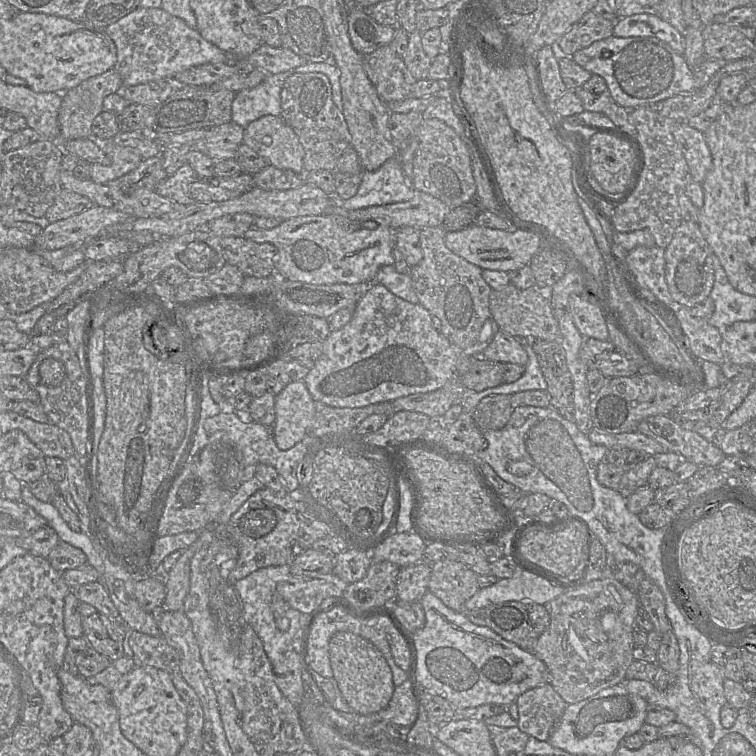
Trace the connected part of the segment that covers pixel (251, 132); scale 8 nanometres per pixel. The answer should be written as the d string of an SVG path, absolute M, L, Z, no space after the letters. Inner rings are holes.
M266 115L249 123L243 144L267 161L268 165L304 175L304 148L293 129L281 116Z

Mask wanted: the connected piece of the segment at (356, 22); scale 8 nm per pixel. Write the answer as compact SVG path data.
M351 7L348 13L348 33L354 49L362 56L388 45L395 37L396 27L378 24L361 7Z

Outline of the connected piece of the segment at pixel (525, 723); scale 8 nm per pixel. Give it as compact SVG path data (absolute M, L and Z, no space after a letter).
M550 684L525 691L514 703L519 713L516 727L539 741L549 739L568 705Z

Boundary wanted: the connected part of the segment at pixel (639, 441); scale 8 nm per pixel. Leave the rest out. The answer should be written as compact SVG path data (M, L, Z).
M592 428L588 432L588 438L593 444L605 446L608 450L638 450L650 456L668 452L660 443L638 430L630 433L613 434L600 432Z

